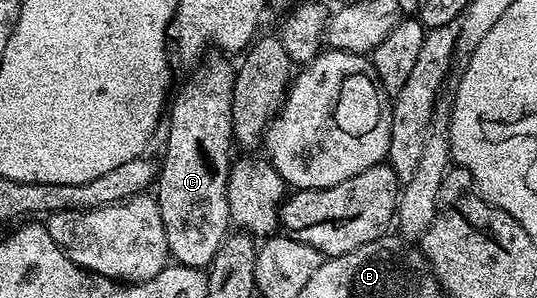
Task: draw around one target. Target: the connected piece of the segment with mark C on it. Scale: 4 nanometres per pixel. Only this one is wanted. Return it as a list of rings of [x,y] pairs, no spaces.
[[[217,51],[211,53],[192,70],[193,78],[182,87],[177,98],[174,101],[172,98],[167,113],[169,138],[165,141],[165,158],[160,158],[155,182],[170,258],[192,269],[211,265],[231,229],[227,183],[231,164],[229,148],[235,145],[231,119],[235,69],[232,64],[229,66],[225,58],[228,56]]]

